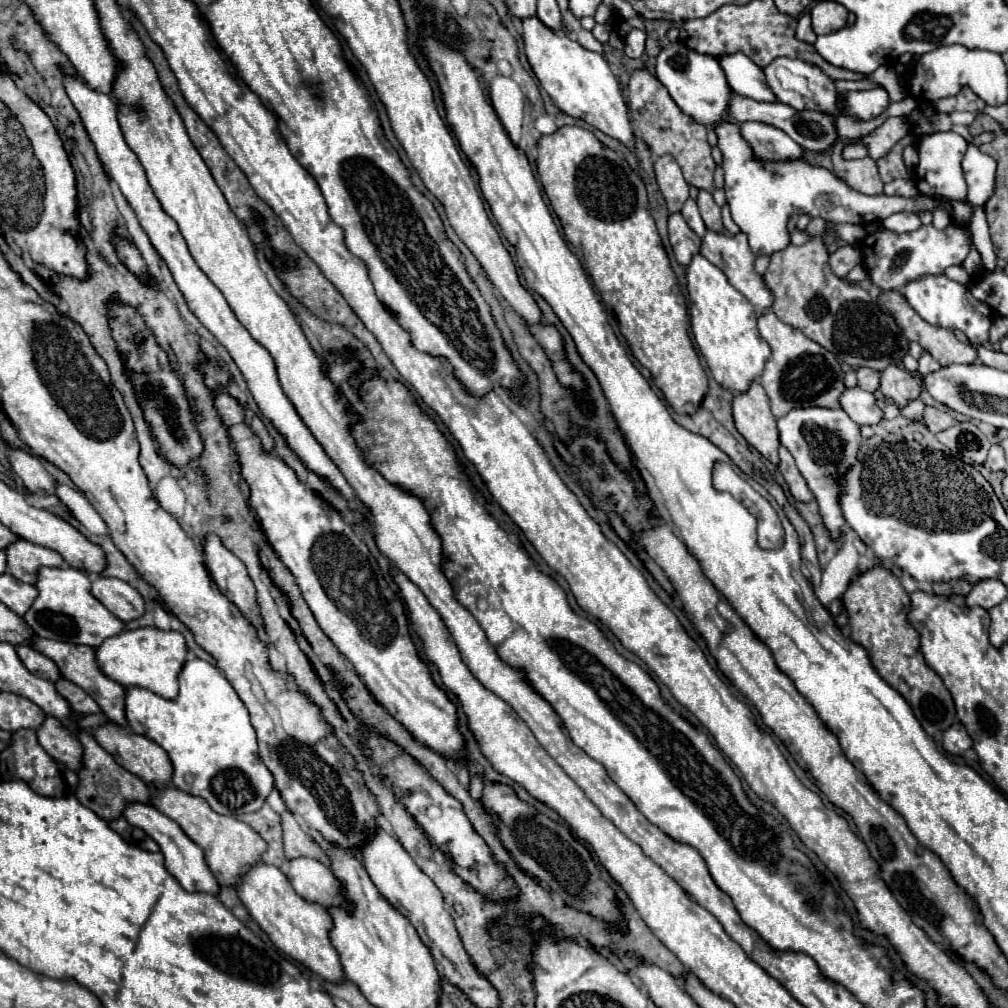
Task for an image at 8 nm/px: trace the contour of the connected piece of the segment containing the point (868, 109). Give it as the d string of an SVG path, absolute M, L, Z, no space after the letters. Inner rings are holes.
M875 87L867 91L847 91L837 99L837 109L843 115L855 117L859 121L869 121L887 111L891 99L885 87Z

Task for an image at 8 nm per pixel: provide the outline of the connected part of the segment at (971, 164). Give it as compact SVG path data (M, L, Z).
M969 143L969 149L963 159L963 173L969 187L969 205L985 205L987 199L995 193L995 169L995 159L981 153L977 145Z

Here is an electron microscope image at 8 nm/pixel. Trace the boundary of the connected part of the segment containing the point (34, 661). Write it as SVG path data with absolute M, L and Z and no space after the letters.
M15 645L15 651L17 651L19 659L23 661L23 665L33 675L37 675L41 679L47 679L47 681L55 681L55 679L61 677L57 665L51 659L47 659L45 655L41 655L39 651L35 651L33 647L29 647L29 645Z

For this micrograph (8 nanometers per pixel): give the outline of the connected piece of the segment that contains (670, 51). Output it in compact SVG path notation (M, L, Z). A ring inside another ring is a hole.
M667 43L657 55L655 73L683 113L691 115L695 121L703 125L717 125L723 119L731 97L731 89L715 57L697 53L683 43Z

